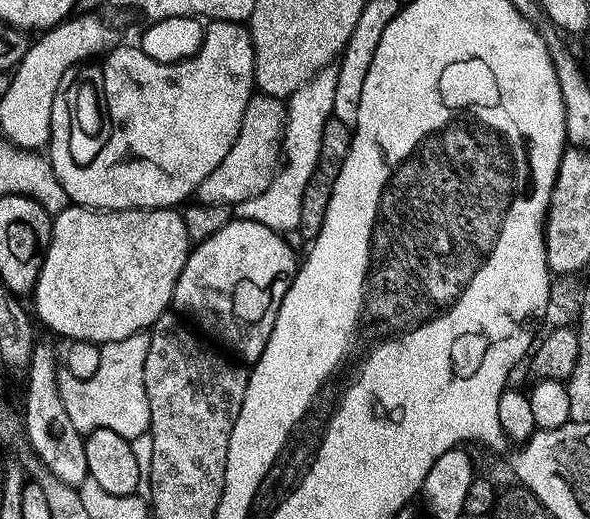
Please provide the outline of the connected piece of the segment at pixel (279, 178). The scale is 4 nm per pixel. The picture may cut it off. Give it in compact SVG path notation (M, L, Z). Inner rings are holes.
M329 65L316 72L314 77L310 77L310 81L294 89L292 95L287 96L282 166L270 181L266 193L258 193L258 197L250 201L235 204L235 218L258 221L258 225L266 225L266 229L274 229L281 233L295 232L299 228L300 218L306 214L304 194L308 191L308 182L313 182L322 153L322 129L326 121L333 118L336 86L338 86L338 66Z

